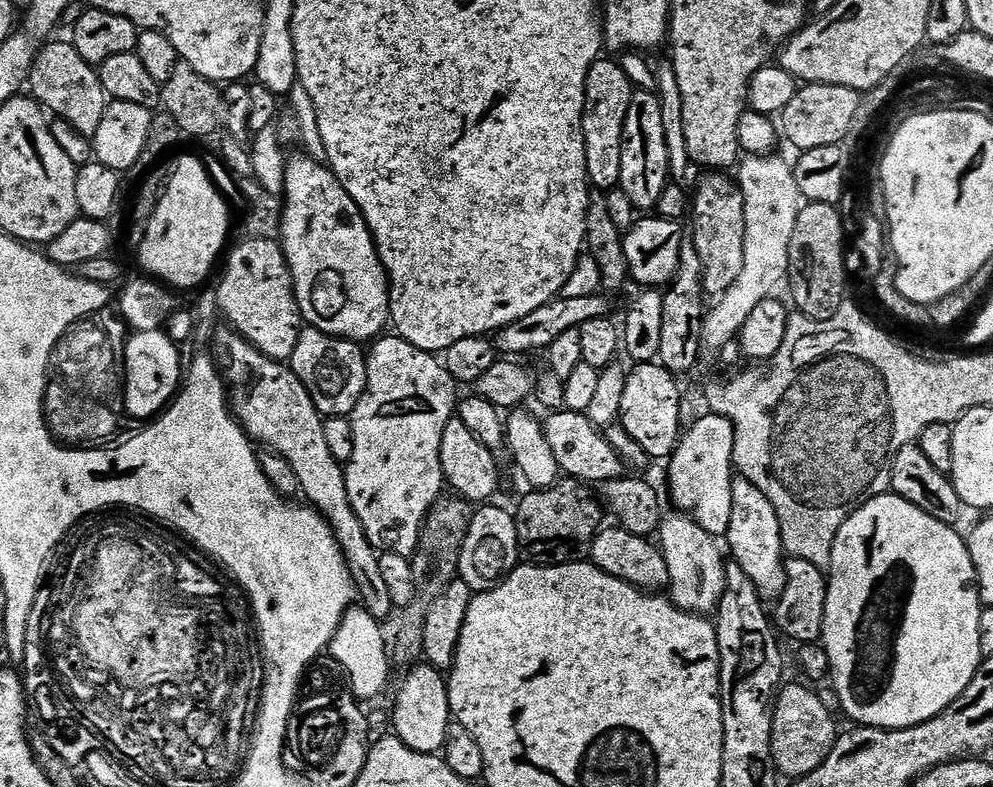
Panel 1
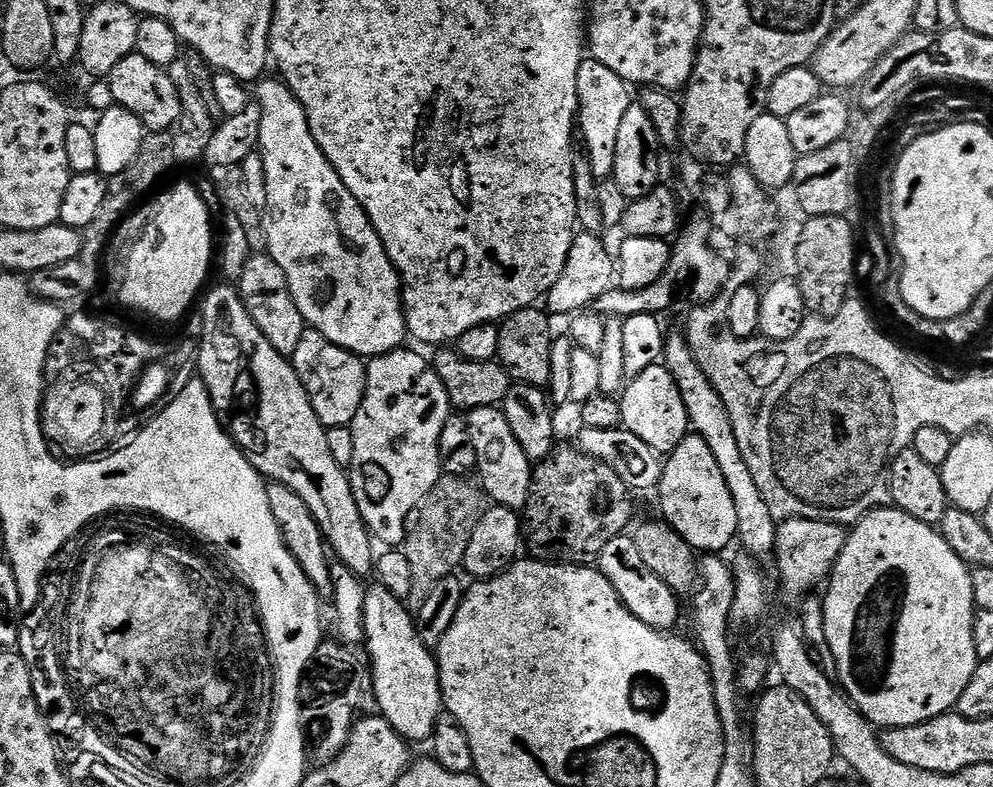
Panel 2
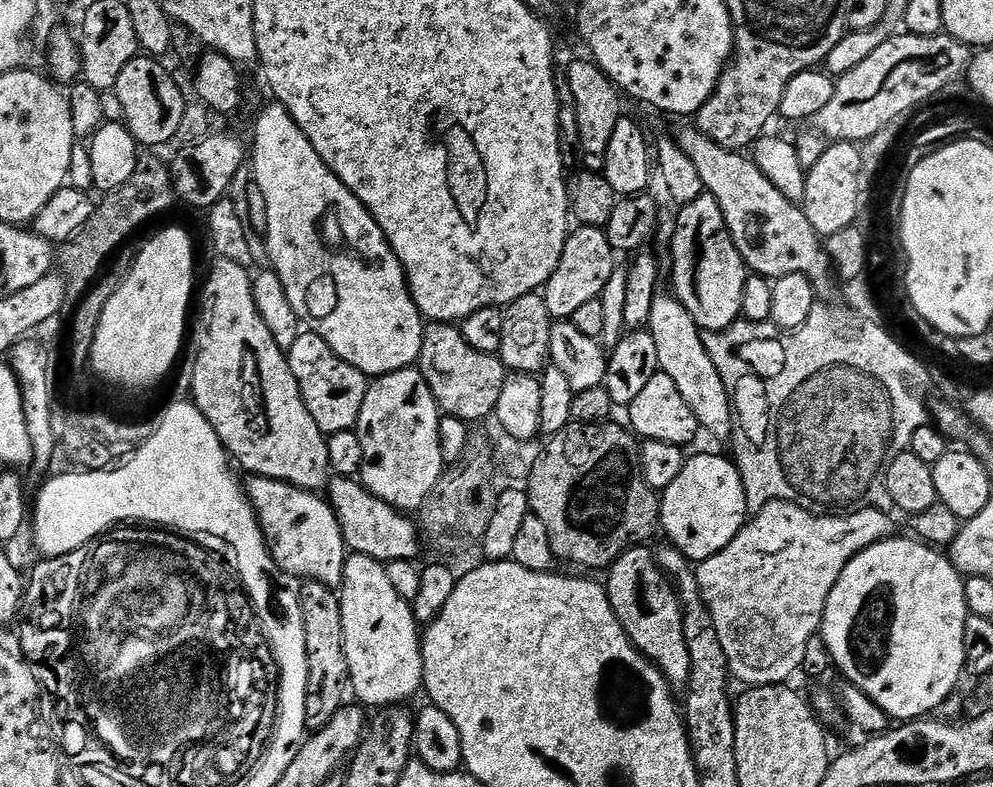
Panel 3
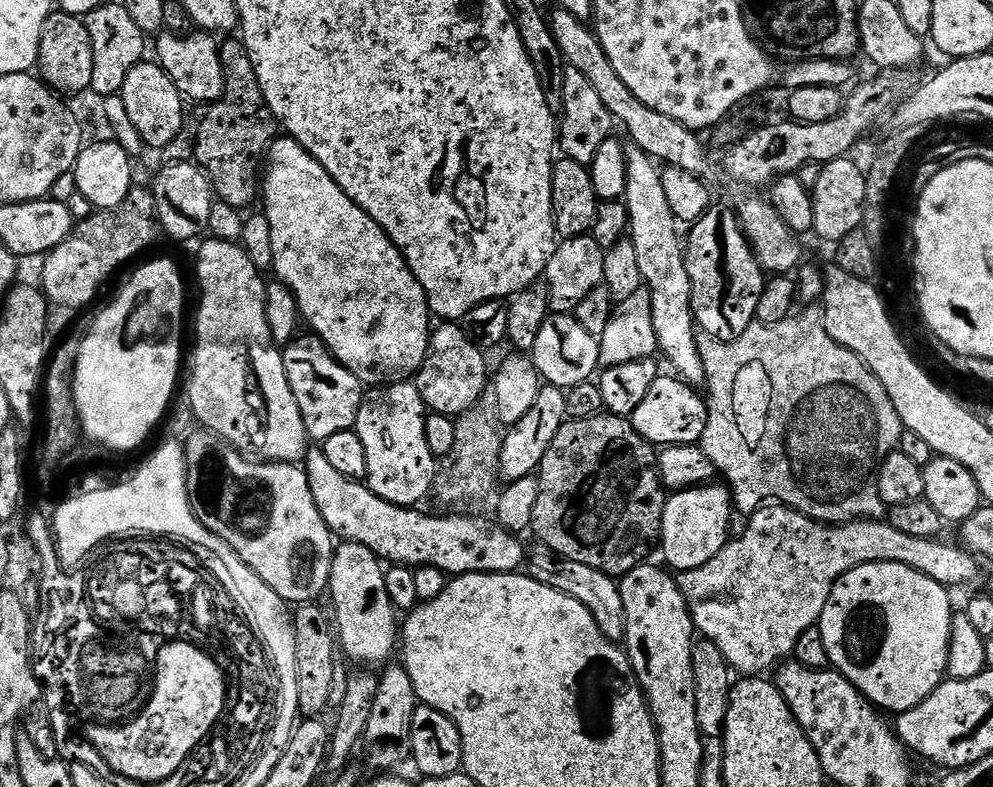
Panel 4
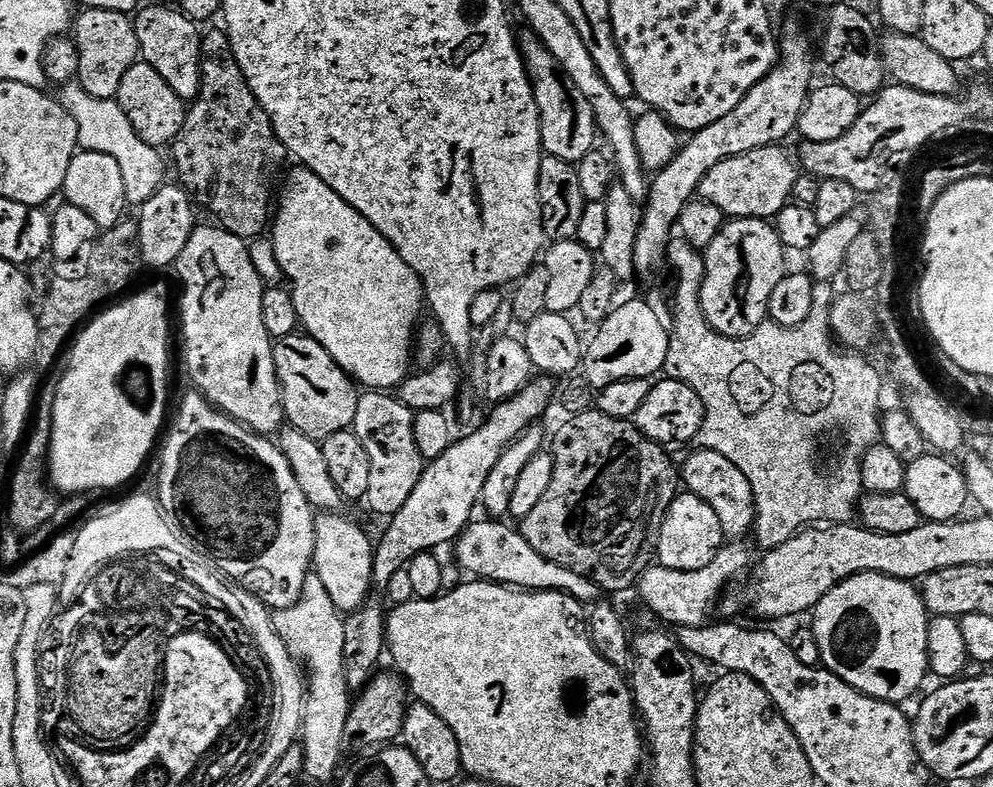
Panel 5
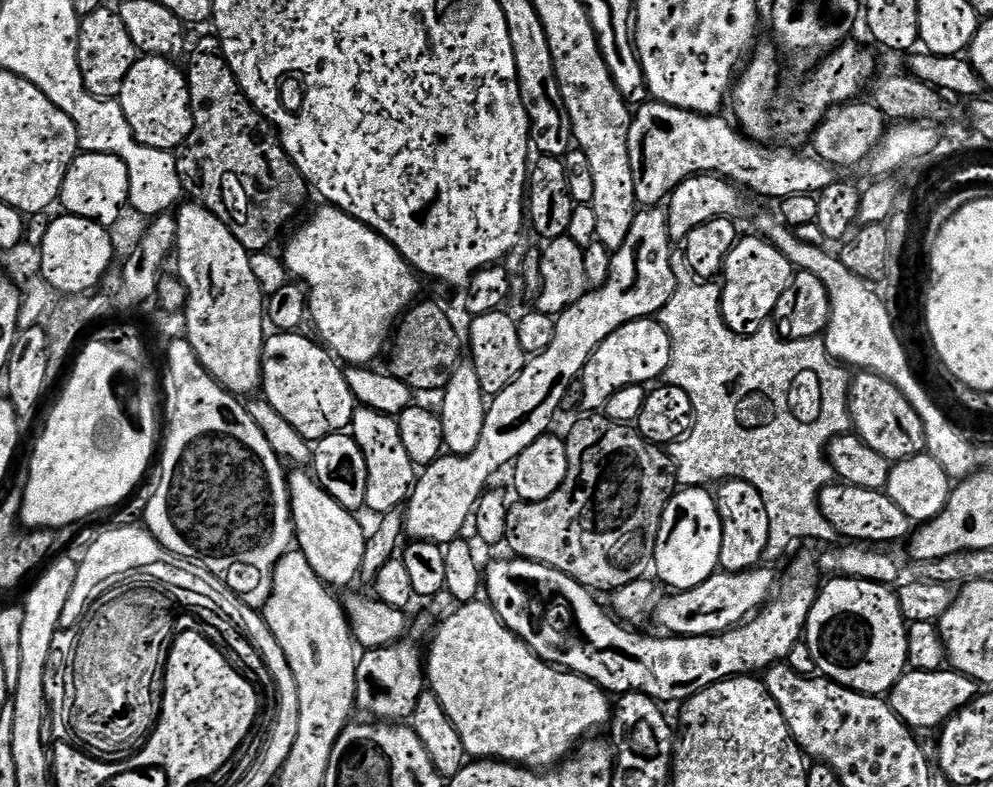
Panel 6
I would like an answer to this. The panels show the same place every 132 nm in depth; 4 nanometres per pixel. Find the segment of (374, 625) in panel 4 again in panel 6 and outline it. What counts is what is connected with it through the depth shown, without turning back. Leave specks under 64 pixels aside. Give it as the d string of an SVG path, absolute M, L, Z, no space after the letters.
M304 470L293 472L296 473L288 476L288 498L292 505L294 540L298 551L304 555L306 562L310 562L314 574L318 574L325 585L336 589L357 583L362 554L366 554L366 528L364 532L363 526L356 521L357 517L338 506L338 502L326 494L315 476Z

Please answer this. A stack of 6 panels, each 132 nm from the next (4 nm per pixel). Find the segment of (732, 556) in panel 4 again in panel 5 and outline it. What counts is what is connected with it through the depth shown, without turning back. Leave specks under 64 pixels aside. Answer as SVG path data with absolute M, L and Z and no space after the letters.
M740 542L725 543L716 553L716 557L706 566L702 566L702 570L674 570L663 566L650 566L638 581L640 596L660 619L672 624L668 626L700 628L709 623L711 616L708 615L714 612L720 597L733 583L731 580L742 575L744 571L747 573L753 567L754 556L752 560L751 554L744 546Z

